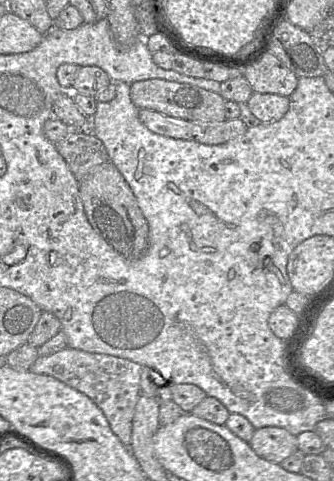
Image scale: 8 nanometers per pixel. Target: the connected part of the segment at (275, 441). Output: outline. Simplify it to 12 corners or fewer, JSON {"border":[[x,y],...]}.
{"border":[[255,429],[249,445],[277,464],[298,450],[297,436]]}

